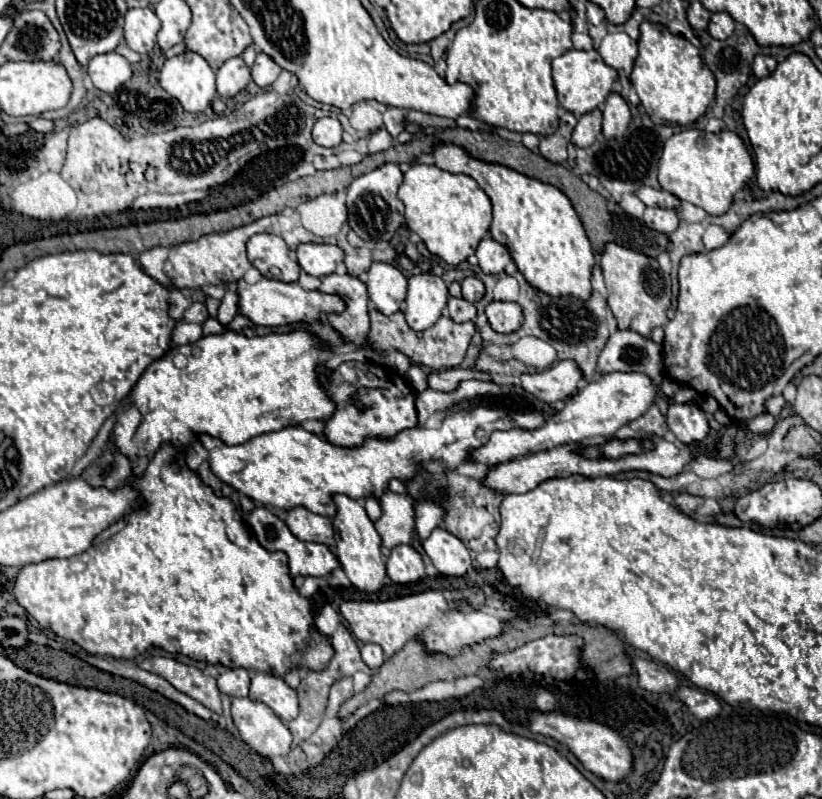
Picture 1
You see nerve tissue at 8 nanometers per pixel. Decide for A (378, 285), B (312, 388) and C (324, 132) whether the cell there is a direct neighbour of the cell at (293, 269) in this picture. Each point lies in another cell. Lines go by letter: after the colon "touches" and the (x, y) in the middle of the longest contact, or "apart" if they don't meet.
A: apart
B: apart
C: apart

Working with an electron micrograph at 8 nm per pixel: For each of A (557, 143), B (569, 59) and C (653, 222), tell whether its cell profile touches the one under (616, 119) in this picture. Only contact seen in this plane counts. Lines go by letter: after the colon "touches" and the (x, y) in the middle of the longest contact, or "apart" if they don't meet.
A: apart
B: touches (605, 100)
C: apart

